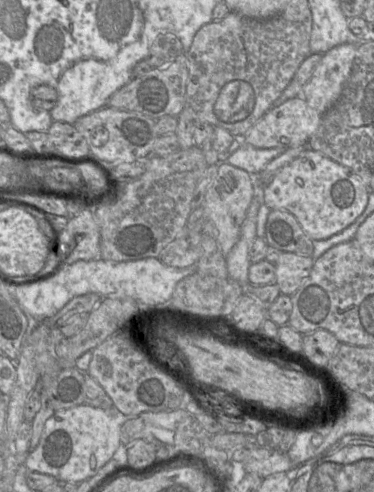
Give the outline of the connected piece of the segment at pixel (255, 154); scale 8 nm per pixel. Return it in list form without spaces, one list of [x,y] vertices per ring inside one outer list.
[[[244,143],[230,155],[226,163],[241,168],[255,177],[263,171],[267,163],[278,157],[286,149],[288,148],[256,148]]]

